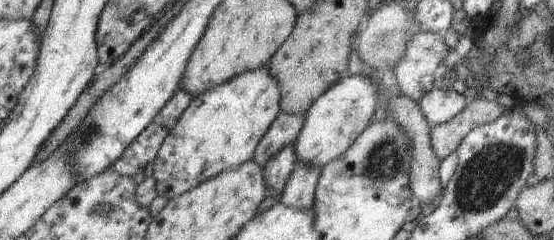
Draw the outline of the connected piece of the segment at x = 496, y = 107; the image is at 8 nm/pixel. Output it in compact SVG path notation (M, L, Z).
M487 98L470 99L465 109L430 131L435 155L443 161L459 147L461 140L476 127L494 122L506 113L505 107Z

